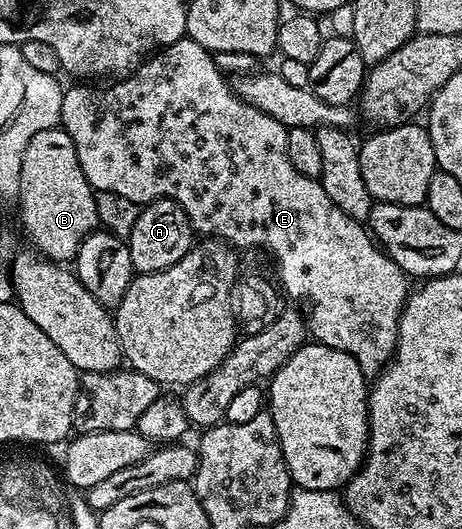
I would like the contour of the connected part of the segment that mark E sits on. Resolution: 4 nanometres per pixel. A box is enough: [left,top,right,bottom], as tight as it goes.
[60,35,410,375]

